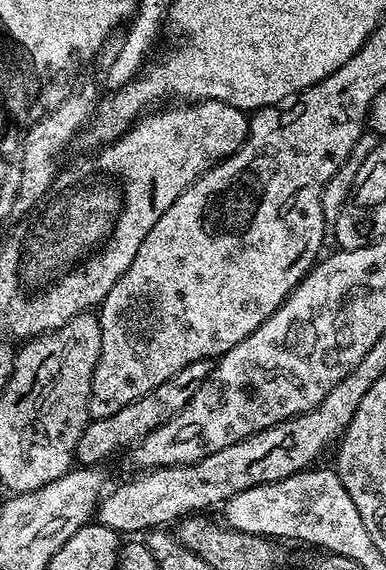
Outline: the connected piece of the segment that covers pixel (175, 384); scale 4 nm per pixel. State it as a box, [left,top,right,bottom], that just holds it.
[76,359,213,467]

